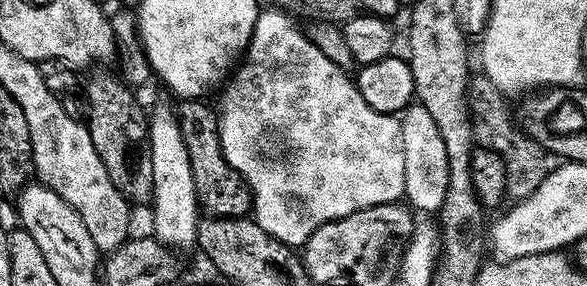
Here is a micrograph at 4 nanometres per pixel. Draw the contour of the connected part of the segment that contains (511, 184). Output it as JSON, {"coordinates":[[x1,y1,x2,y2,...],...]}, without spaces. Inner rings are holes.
{"coordinates":[[477,73,469,81,469,117,473,121,473,138,476,146,492,147,499,157,503,157,503,165,507,165,507,189,506,196,510,200,520,201,531,197,535,189,539,189,541,182,546,179,551,170,551,156,545,148,540,147,530,135,526,135,525,128,515,118,515,111,512,111,507,104,505,92,494,85,484,73]]}

